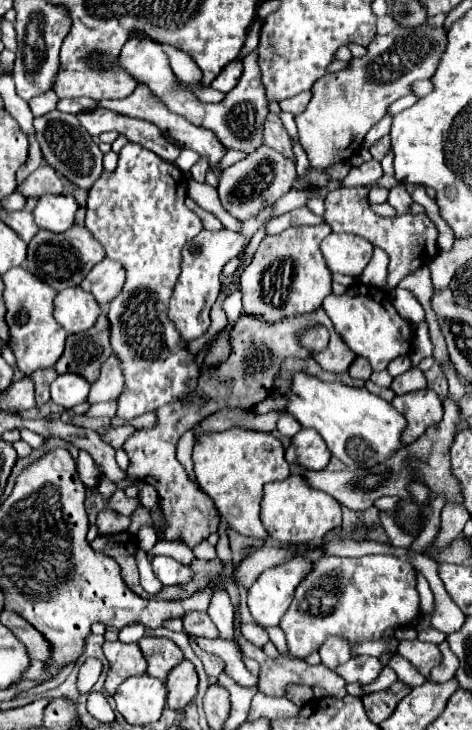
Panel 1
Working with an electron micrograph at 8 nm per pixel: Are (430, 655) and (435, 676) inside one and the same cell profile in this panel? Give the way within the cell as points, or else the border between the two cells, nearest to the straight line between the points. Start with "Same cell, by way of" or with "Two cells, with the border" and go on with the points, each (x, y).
Two cells, with the border (428, 679), (430, 672), (435, 667), (438, 667), (440, 665), (440, 662), (443, 660), (442, 651), (440, 650), (439, 645)

